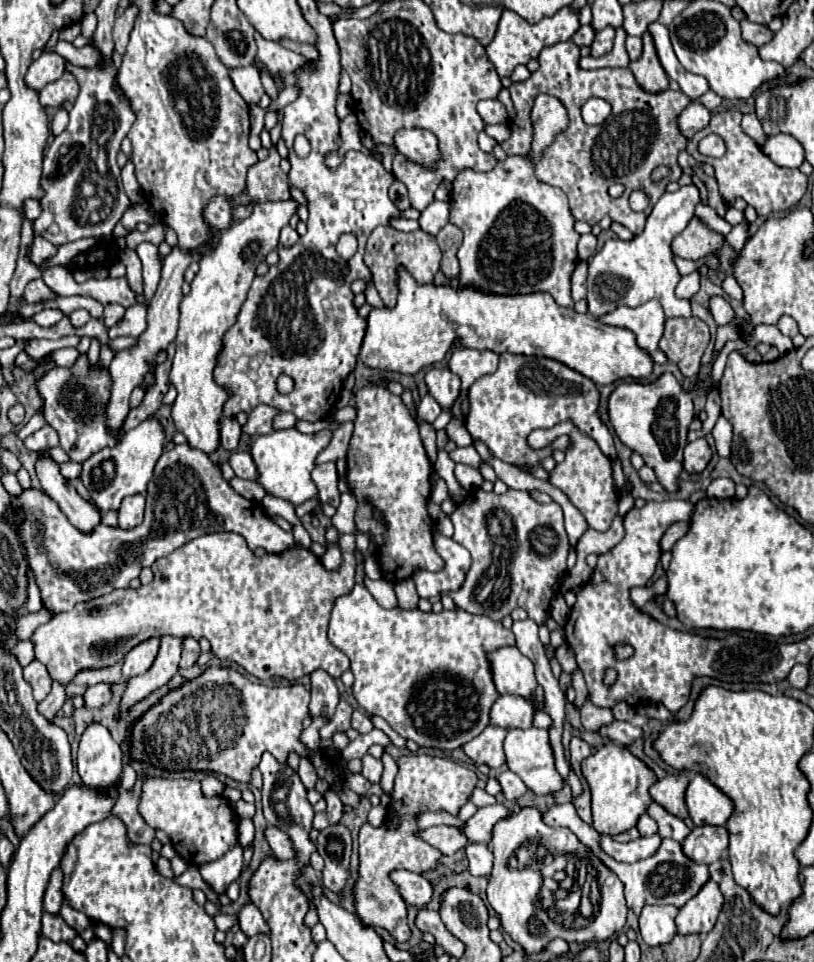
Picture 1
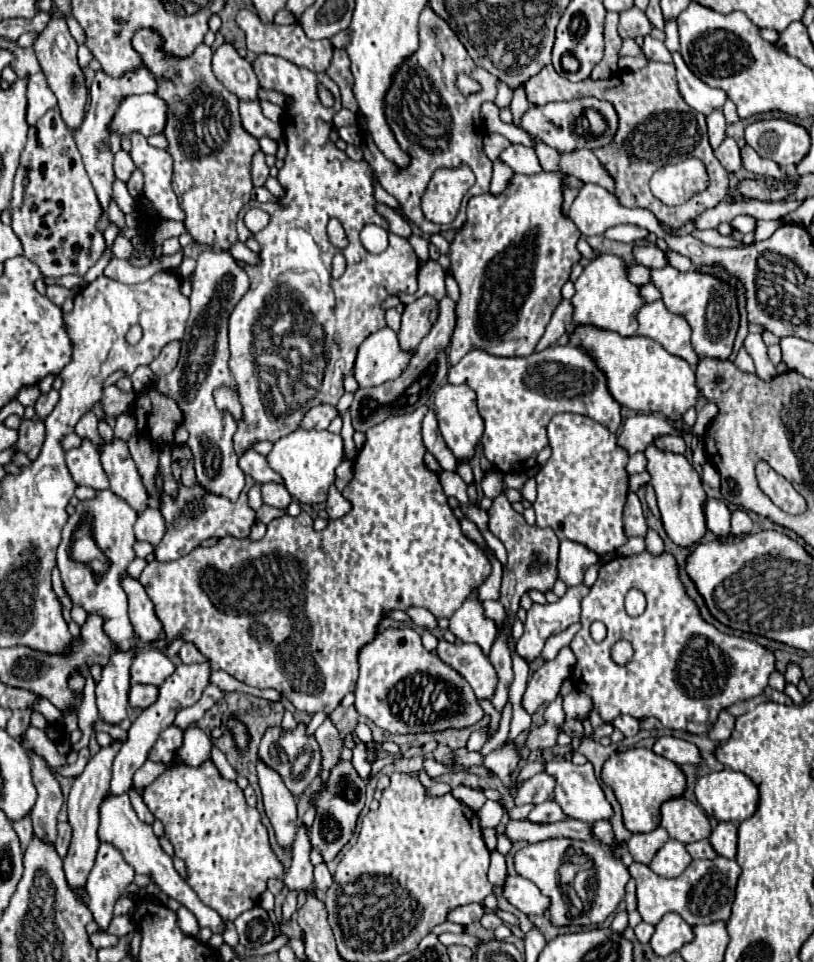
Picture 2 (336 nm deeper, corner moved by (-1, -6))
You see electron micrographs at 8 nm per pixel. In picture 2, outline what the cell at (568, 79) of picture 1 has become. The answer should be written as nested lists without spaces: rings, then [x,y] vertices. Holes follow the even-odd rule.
[[[648,62],[646,68],[638,72],[618,72],[616,76],[608,80],[586,80],[586,82],[570,82],[554,72],[552,66],[546,66],[540,74],[530,78],[526,86],[526,96],[532,104],[544,106],[548,102],[564,102],[584,96],[596,96],[602,100],[608,100],[614,104],[620,126],[614,142],[610,146],[594,150],[602,166],[608,170],[608,174],[616,180],[616,198],[620,204],[628,208],[646,208],[650,210],[662,224],[670,228],[680,228],[684,222],[694,220],[698,214],[702,214],[708,208],[714,208],[722,198],[726,198],[728,190],[728,172],[724,166],[716,160],[706,134],[706,118],[704,114],[698,114],[696,110],[690,110],[686,106],[682,94],[678,92],[676,82],[676,68],[674,64],[662,64],[662,62]],[[688,158],[698,158],[708,172],[710,184],[704,192],[692,196],[680,206],[666,206],[650,192],[650,178],[652,172],[656,172],[660,166],[666,164],[678,164]]]

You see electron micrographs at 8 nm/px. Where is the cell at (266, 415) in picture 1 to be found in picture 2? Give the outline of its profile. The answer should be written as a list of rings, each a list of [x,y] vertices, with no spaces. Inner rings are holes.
[[[330,404],[314,406],[314,408],[302,418],[302,428],[306,428],[306,430],[310,430],[310,428],[326,430],[336,416],[338,416],[338,410],[336,410],[334,406],[330,406]]]

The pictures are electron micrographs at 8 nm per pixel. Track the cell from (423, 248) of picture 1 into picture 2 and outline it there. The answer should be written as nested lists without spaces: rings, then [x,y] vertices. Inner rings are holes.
[[[424,296],[406,306],[402,314],[402,328],[398,332],[398,342],[404,352],[414,352],[422,338],[430,332],[432,322],[428,318],[430,310],[438,308],[438,302],[430,296]]]

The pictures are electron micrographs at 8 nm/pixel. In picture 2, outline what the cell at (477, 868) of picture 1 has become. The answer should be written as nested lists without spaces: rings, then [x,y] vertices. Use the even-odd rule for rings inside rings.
[[[508,876],[504,884],[504,896],[522,910],[526,916],[544,916],[550,908],[550,898],[544,896],[536,884],[522,876]]]

